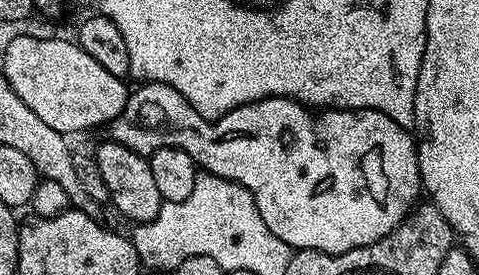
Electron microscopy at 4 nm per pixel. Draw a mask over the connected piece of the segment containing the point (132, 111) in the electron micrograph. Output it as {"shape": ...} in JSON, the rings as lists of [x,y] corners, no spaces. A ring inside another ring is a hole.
{"shape":[[[143,82],[138,85],[135,91],[133,88],[127,94],[124,109],[110,122],[109,131],[109,138],[113,142],[131,147],[136,153],[147,157],[156,149],[164,149],[165,147],[184,149],[184,153],[188,153],[188,157],[192,157],[192,161],[198,164],[205,174],[227,179],[248,189],[248,193],[252,193],[252,197],[256,201],[256,209],[260,209],[260,217],[264,217],[264,225],[268,225],[268,229],[272,229],[272,233],[276,233],[276,237],[280,237],[280,241],[284,241],[290,248],[299,251],[323,251],[329,255],[339,255],[340,253],[348,253],[352,249],[372,245],[376,241],[388,237],[388,233],[392,233],[392,229],[396,229],[404,222],[406,216],[414,210],[419,202],[418,195],[420,196],[422,191],[415,136],[410,136],[411,132],[402,127],[399,120],[372,109],[364,109],[363,111],[311,109],[305,103],[298,103],[295,99],[261,99],[256,103],[232,109],[228,114],[212,120],[196,113],[193,105],[174,87],[169,87],[166,83]]]}

